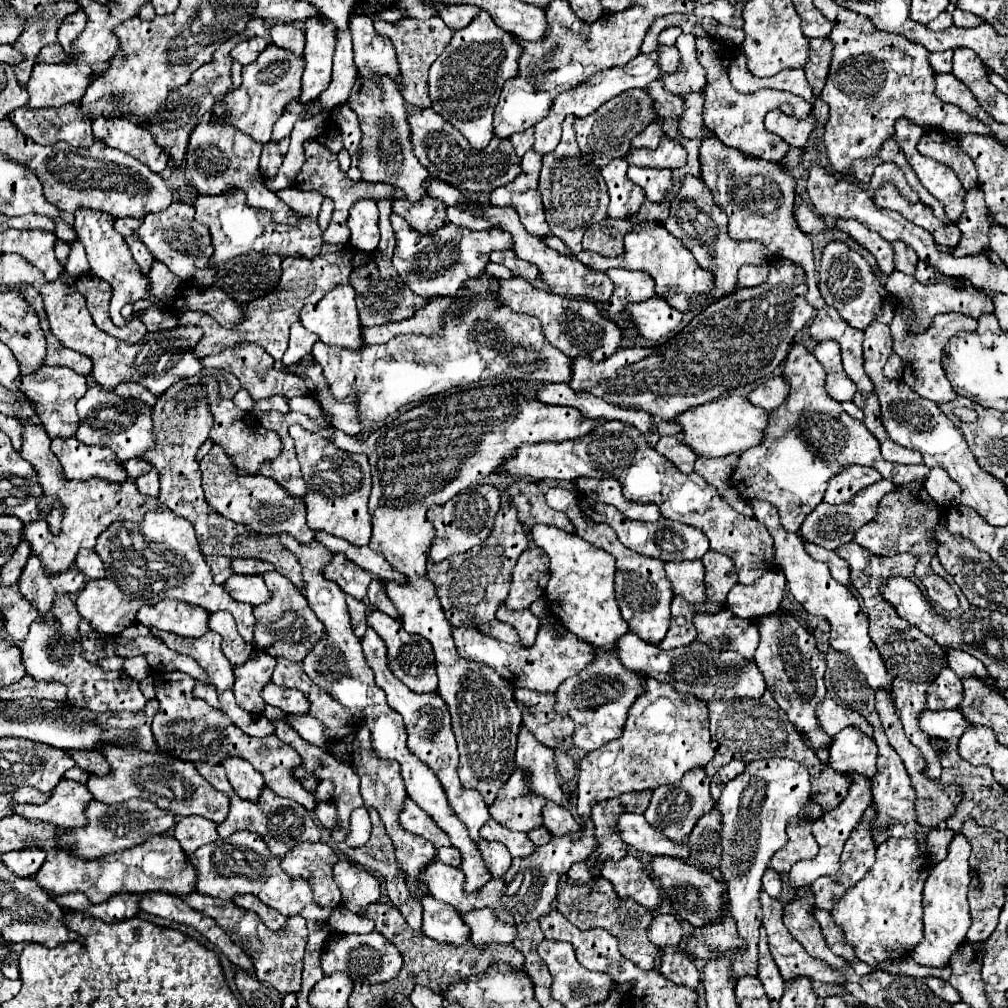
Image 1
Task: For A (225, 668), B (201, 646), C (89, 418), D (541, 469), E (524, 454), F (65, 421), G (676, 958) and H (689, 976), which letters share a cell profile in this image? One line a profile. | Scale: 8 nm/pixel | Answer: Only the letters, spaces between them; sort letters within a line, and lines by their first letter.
A B
C
D E
F
G H

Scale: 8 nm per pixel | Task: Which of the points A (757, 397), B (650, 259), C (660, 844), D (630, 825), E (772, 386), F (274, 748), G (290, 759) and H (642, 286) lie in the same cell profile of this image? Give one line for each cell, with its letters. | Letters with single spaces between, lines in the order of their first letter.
A E
B
C D
F G
H

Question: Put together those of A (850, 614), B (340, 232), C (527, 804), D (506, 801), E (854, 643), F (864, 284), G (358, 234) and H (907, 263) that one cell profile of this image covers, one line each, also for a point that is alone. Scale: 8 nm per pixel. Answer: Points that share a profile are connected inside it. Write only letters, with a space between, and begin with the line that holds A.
A E
B
C D
F
G
H

